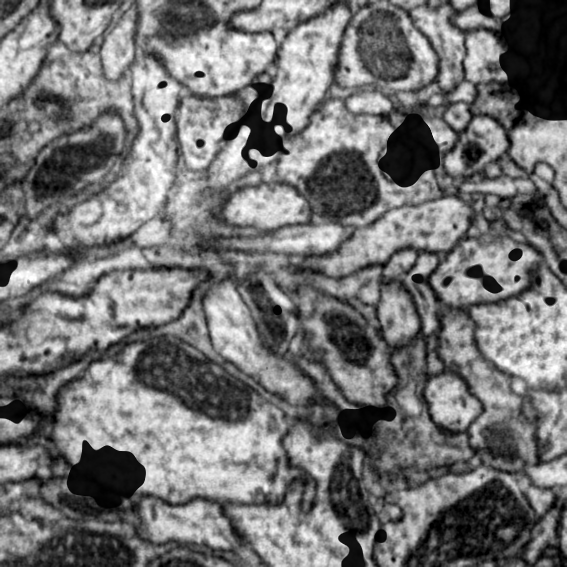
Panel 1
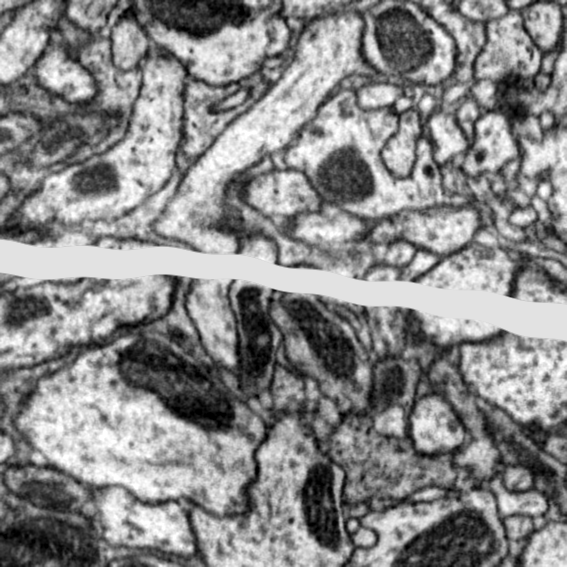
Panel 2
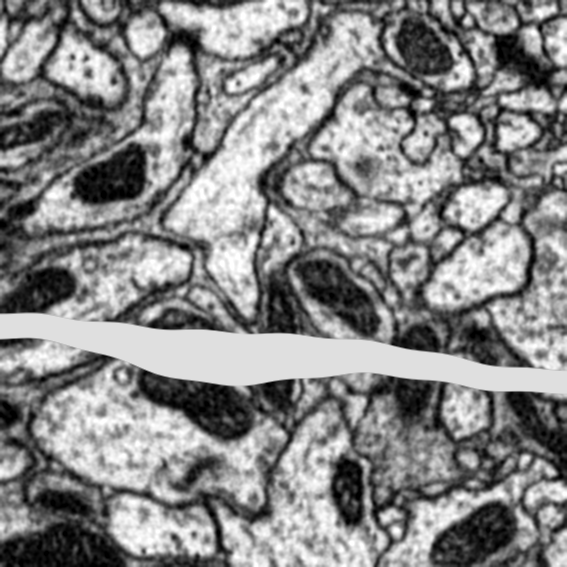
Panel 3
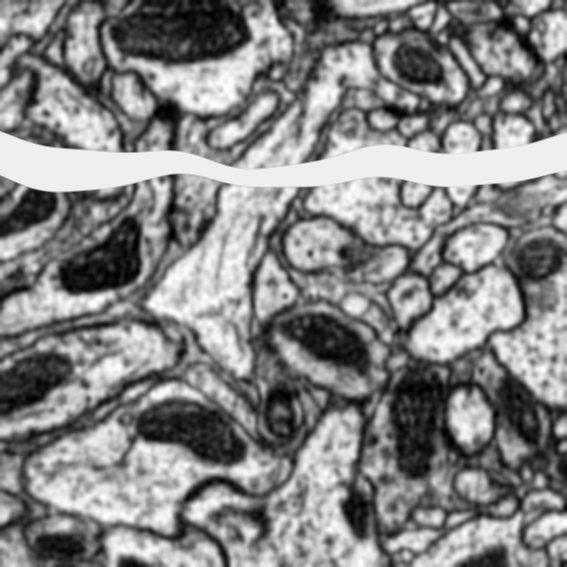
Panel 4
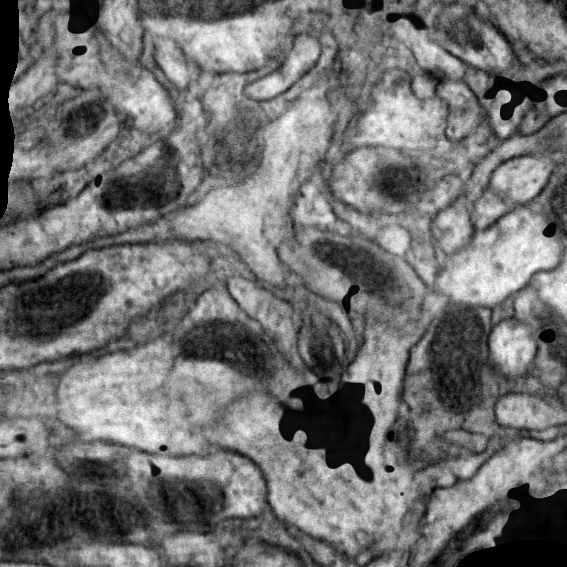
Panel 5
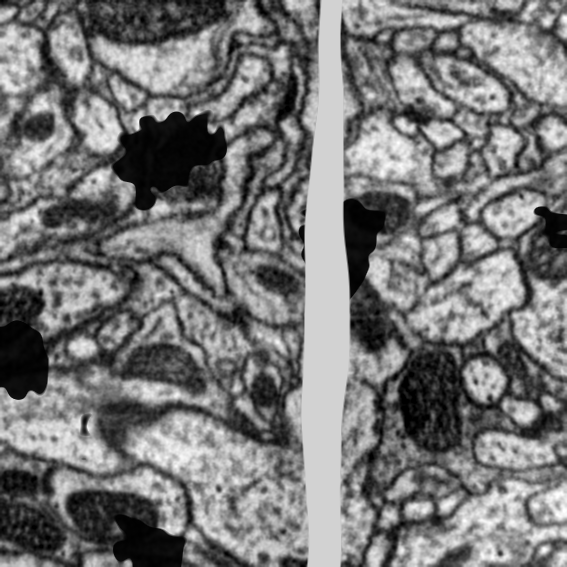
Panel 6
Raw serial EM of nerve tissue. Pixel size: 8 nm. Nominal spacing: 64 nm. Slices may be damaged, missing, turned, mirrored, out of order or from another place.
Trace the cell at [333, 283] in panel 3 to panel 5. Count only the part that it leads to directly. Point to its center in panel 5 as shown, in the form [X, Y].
[353, 271]

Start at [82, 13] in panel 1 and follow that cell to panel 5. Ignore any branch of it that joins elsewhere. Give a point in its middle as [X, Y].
[118, 18]

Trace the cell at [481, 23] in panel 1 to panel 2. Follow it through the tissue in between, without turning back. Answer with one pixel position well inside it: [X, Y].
[485, 7]

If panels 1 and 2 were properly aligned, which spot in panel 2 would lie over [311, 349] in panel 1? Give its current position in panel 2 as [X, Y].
[298, 361]

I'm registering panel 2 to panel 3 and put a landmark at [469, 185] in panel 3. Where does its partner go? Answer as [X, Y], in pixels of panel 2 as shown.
[448, 204]

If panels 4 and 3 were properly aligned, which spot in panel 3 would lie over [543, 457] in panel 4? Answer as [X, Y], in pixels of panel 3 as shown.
[537, 435]

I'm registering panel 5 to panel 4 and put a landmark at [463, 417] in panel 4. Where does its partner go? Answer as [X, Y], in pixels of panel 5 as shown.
[504, 352]

